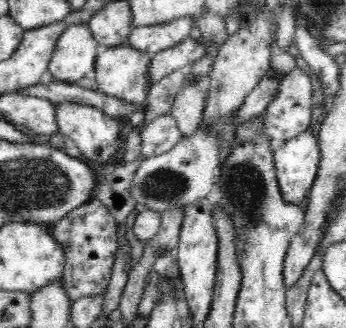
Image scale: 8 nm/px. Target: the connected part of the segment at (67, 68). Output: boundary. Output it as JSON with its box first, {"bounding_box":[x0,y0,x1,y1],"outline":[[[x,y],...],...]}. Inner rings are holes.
{"bounding_box":[48,24,100,83],"outline":[[[87,24],[66,25],[51,56],[48,71],[53,75],[53,80],[75,83],[94,69],[100,49],[100,42],[92,35]]]}

